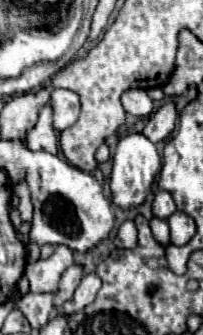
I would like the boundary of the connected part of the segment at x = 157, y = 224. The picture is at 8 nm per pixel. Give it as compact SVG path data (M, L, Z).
M153 218L151 220L151 232L161 242L161 246L167 246L169 244L169 224L167 224L167 220Z

